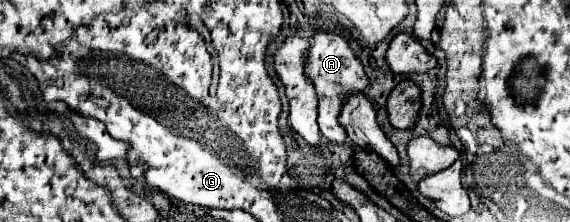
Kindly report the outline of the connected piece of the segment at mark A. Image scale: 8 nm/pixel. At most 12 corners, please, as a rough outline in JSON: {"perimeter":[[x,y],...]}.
{"perimeter":[[318,31],[306,73],[318,93],[318,125],[346,143],[338,123],[348,95],[370,81],[340,35]]}

